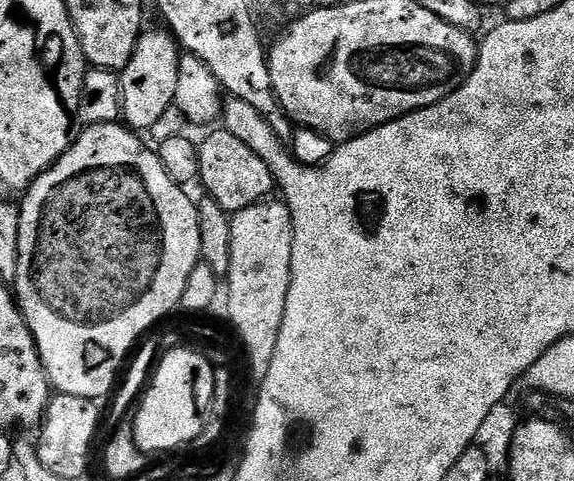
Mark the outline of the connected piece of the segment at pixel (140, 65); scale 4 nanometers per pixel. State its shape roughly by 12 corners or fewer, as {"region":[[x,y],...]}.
{"region":[[142,31],[120,69],[121,114],[145,134],[174,107],[182,49]]}

